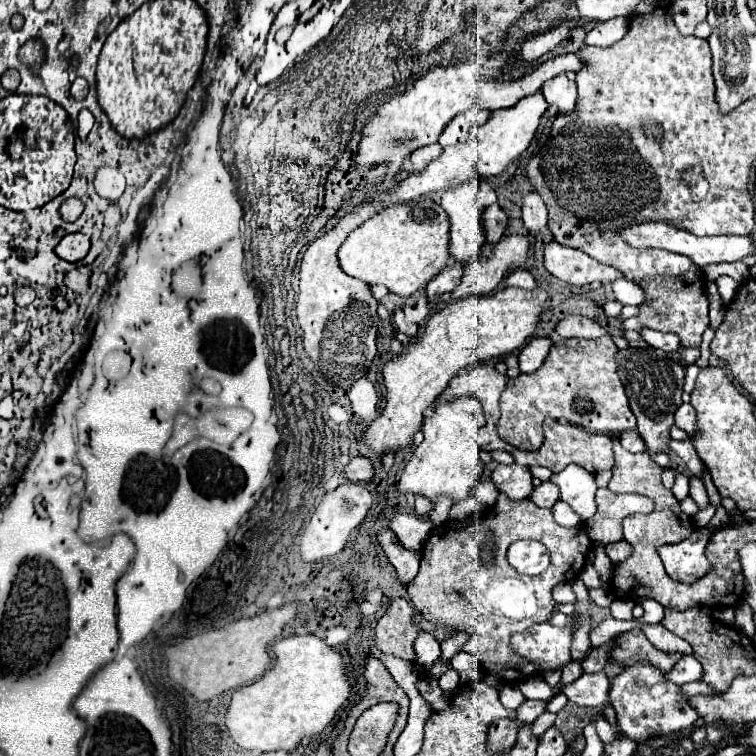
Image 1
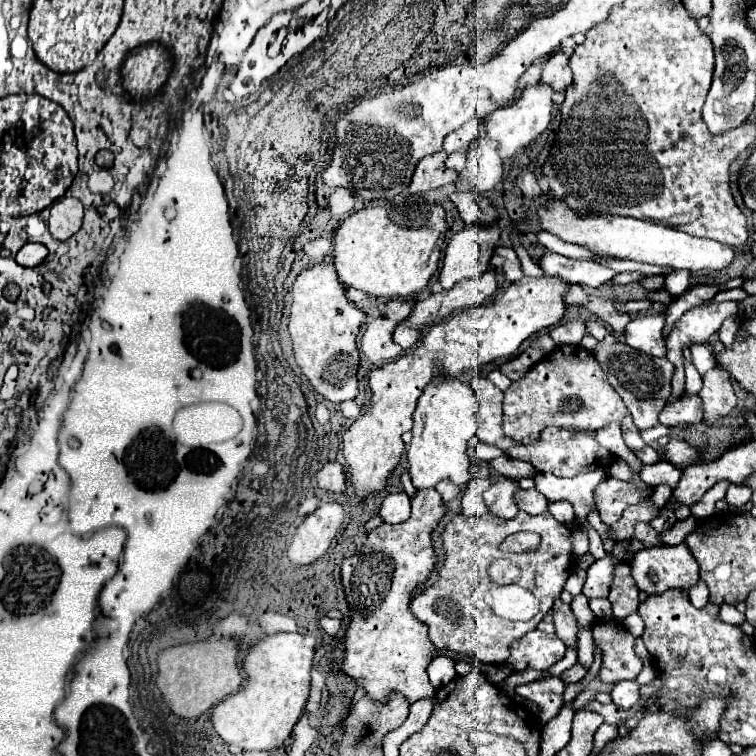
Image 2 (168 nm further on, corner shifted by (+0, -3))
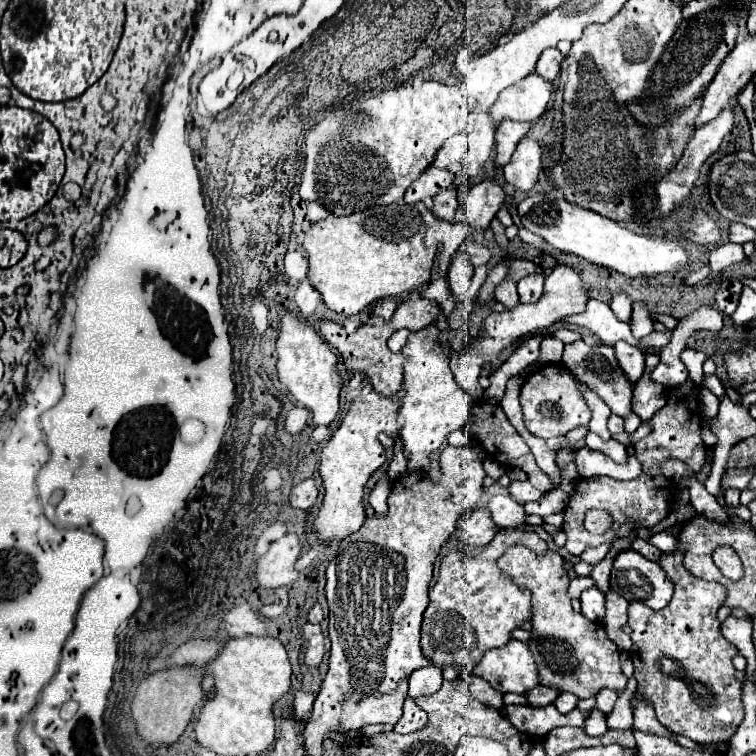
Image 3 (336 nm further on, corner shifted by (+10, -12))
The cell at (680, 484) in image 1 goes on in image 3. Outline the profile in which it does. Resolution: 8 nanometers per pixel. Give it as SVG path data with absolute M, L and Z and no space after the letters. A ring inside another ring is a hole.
M663 530L663 532L659 532L657 536L651 536L651 538L649 538L649 544L657 546L657 548L663 550L663 552L673 552L673 548L675 548L675 536Z

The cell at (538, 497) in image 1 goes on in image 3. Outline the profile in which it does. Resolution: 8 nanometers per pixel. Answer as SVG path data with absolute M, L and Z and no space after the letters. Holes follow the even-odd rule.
M493 496L487 502L487 508L491 512L493 522L499 528L515 528L525 522L525 510L521 504L517 504L511 496Z

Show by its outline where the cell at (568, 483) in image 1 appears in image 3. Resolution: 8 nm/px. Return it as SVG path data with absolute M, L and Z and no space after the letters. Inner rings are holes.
M511 480L511 484L509 484L509 494L517 500L517 502L529 502L529 500L539 500L541 496L543 496L543 492L541 490L537 490L537 488L533 488L531 484L529 484L529 480L525 480L525 482L517 482L517 480Z

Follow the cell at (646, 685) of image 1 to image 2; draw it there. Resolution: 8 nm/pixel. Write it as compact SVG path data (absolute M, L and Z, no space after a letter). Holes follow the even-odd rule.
M633 679L633 681L621 681L619 685L613 687L611 691L611 697L613 697L613 703L625 711L629 711L631 707L635 707L641 699L641 693L639 693L639 683Z

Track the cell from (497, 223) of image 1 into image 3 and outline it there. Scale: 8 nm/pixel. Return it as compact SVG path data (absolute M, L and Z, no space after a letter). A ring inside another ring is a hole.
M455 184L433 198L433 214L437 218L453 222L457 210L459 210L459 192L457 192Z

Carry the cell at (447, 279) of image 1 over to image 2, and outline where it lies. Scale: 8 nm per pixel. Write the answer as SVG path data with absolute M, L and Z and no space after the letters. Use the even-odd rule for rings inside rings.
M465 227L447 245L439 283L451 289L455 283L481 275L490 265L495 245L499 241L499 227Z

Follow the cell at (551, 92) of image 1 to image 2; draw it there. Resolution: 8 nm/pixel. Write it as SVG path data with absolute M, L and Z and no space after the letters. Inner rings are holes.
M563 51L551 55L543 65L543 83L553 87L553 91L561 93L573 83L573 75L569 69L569 57Z

